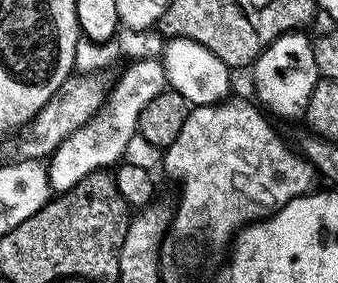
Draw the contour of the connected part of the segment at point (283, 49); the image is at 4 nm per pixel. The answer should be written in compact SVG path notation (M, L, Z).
M296 31L286 33L284 37L278 37L253 63L253 70L255 69L255 93L260 97L258 100L262 102L264 106L267 104L279 117L302 118L309 107L309 99L313 95L313 87L321 79L319 68L313 59L312 38L310 36L307 38L305 34L306 32Z

